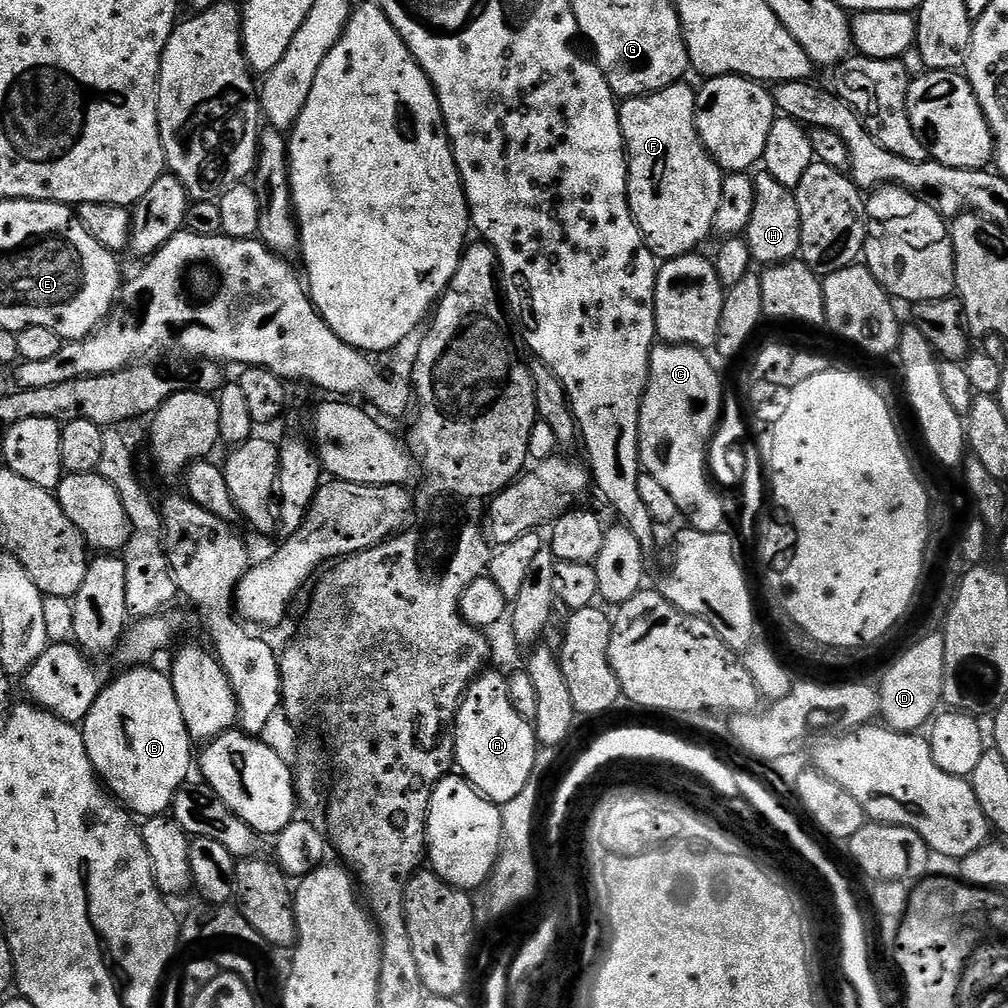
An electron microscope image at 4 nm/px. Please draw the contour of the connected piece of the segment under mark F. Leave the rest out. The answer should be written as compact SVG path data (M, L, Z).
M688 82L671 84L648 96L633 96L619 105L620 129L628 158L628 205L644 236L644 244L657 261L673 260L695 253L707 236L713 235L714 214L722 199L725 173L706 151L696 129L696 94Z

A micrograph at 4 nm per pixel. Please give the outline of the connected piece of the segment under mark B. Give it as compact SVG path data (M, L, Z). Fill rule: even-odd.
M132 666L127 669L128 673L125 676L120 676L116 681L109 683L100 692L100 697L94 702L94 706L86 714L82 725L84 733L84 741L86 742L86 754L90 758L92 768L95 770L97 776L100 777L105 789L119 803L123 804L128 809L129 813L135 814L140 818L147 818L150 816L163 816L171 809L172 799L179 788L183 788L186 781L189 779L188 771L193 771L194 768L194 741L189 736L186 730L186 722L182 722L182 710L178 707L178 698L174 694L174 686L172 685L171 675L159 672L159 667L156 666Z

